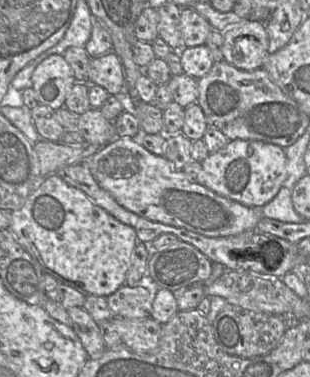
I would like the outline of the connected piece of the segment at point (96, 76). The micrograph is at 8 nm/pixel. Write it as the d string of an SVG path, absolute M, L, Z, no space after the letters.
M107 52L92 58L88 66L88 82L103 87L110 95L120 95L125 90L125 74L118 56Z

